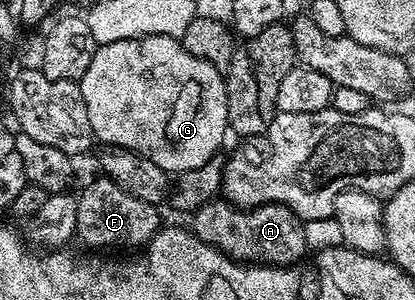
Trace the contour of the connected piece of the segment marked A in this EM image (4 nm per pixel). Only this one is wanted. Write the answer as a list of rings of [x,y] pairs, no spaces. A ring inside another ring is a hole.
[[[217,198],[191,213],[190,220],[191,231],[199,240],[214,246],[231,260],[287,268],[299,265],[303,261],[300,259],[310,252],[304,233],[305,221],[281,204],[263,204],[245,210]]]

